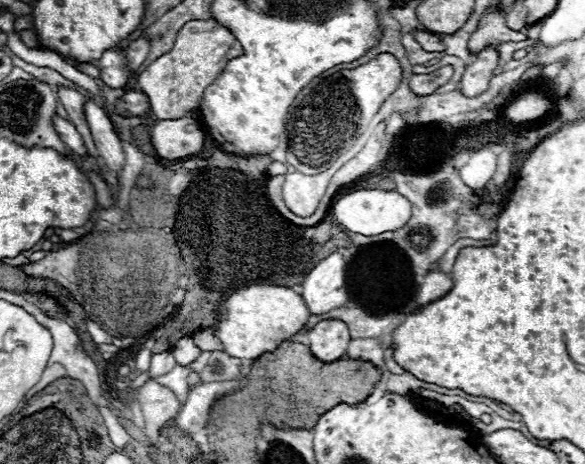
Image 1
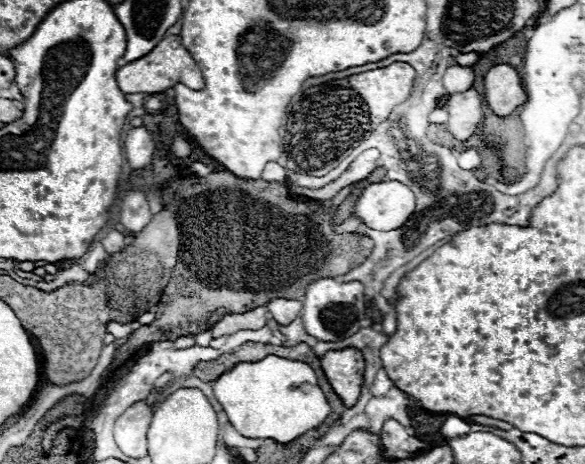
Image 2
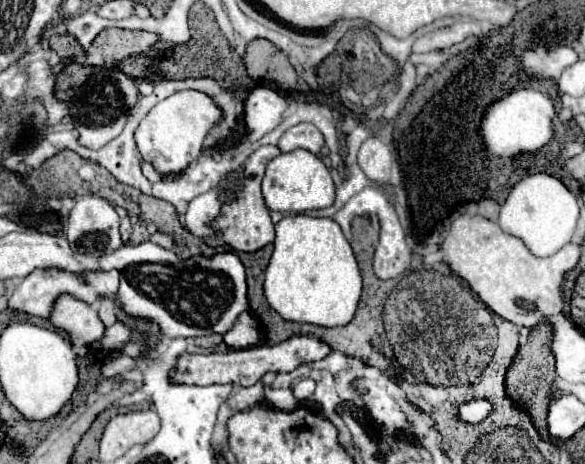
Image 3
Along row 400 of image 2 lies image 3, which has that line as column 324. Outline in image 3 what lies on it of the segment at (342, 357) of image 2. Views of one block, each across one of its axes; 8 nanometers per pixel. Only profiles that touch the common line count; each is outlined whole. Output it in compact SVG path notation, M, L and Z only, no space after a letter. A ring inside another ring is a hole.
M294 336L274 346L252 346L244 350L230 350L226 354L220 354L220 352L180 354L176 360L176 368L170 370L170 382L172 384L196 384L196 386L206 386L206 384L252 386L266 372L290 372L304 362L322 360L328 354L330 354L330 346L326 346L322 340L316 340L312 336Z

